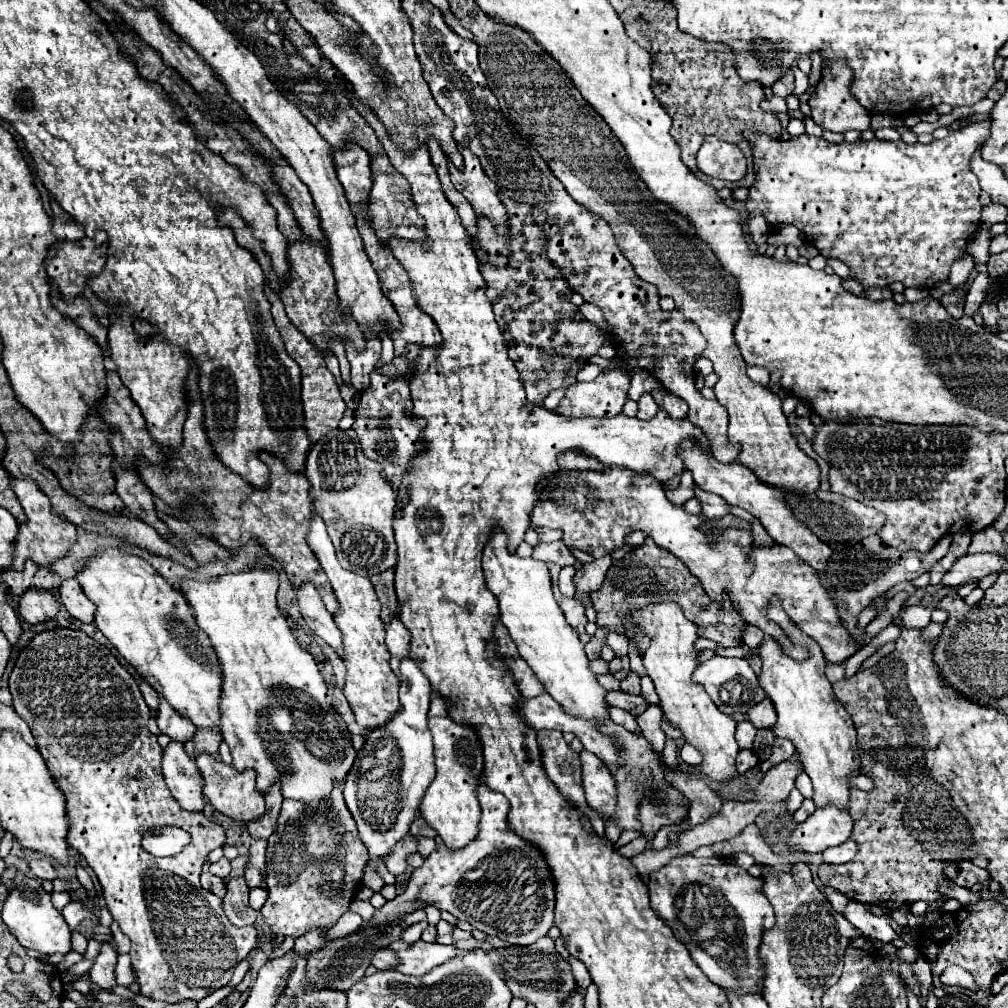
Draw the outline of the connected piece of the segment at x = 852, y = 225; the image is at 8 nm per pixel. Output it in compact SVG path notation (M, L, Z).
M992 119L974 121L958 131L950 131L944 139L922 133L918 135L920 143L912 145L880 139L836 145L810 135L782 141L744 131L748 143L752 143L756 171L746 209L750 217L762 213L768 225L796 225L820 255L846 263L852 277L864 287L886 287L900 281L904 287L932 289L936 283L948 281L952 263L964 257L970 235L980 227L980 185L970 171L970 161L982 143L988 141L990 123Z

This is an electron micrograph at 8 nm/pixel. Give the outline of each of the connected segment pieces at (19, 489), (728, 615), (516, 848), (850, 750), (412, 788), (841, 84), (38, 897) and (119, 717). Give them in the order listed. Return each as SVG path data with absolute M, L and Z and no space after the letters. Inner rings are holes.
M10 479L12 491L18 495L22 509L26 513L26 521L18 523L18 535L14 539L14 567L24 569L24 561L32 559L40 567L50 567L58 557L62 557L70 545L76 539L76 527L66 521L64 517L58 517L52 513L50 499L40 491L38 483L32 483L32 479Z
M646 539L644 545L640 545L632 553L628 553L624 559L612 563L600 591L596 591L596 595L592 595L592 603L598 613L598 621L596 621L598 631L584 647L588 659L590 661L600 659L600 649L602 649L602 643L606 641L606 631L602 631L602 629L610 629L610 631L624 629L622 617L624 615L628 617L630 607L642 607L642 605L660 603L660 601L676 601L682 607L684 615L700 627L702 637L712 639L722 647L742 645L742 627L746 623L736 613L730 599L724 595L722 603L712 601L706 595L706 591L700 587L700 581L688 571L688 567L684 567L682 559L678 559L676 555L672 555L670 551L666 551L662 547L656 547L652 543L652 539Z
M484 781L478 783L476 791L482 809L478 835L460 849L436 845L424 859L424 865L412 871L406 891L378 909L364 927L398 923L402 915L434 903L440 911L448 911L468 921L474 929L514 945L532 945L548 933L554 923L556 883L546 863L546 855L538 845L522 839L508 827L508 799L488 789Z
M774 595L768 603L768 619L772 619L794 645L802 645L808 649L808 659L792 659L784 655L780 643L776 639L768 637L758 647L758 655L762 659L762 675L760 685L768 693L768 697L774 703L774 709L778 713L776 721L776 737L788 737L800 751L804 771L812 779L814 785L814 803L816 807L826 805L848 805L848 773L858 773L860 759L858 759L858 747L856 747L856 729L842 707L840 701L836 701L836 695L832 691L830 681L826 679L826 659L822 655L820 645L812 637L804 637L802 631L788 619L786 611L780 609L780 599Z
M406 657L400 661L400 707L398 713L386 723L386 727L378 727L366 733L364 747L358 751L352 769L346 775L344 781L344 799L346 805L358 825L358 833L362 843L366 845L368 853L374 857L386 857L390 849L400 841L408 829L414 817L418 815L420 799L428 787L428 783L434 779L434 753L432 753L432 735L428 731L428 707L430 707L430 683L426 675L420 671L420 661Z
M834 61L834 63L828 63L824 67L822 79L820 79L820 83L816 87L816 93L808 101L808 105L812 107L812 119L822 129L836 131L836 133L846 133L850 129L866 131L870 127L870 113L864 107L860 107L860 103L852 95L848 95L850 93L848 91L850 83L852 83L852 71L848 69L846 63Z
M16 873L12 879L12 887L2 907L2 921L10 929L10 933L18 939L20 945L26 949L36 949L44 955L52 953L68 953L70 945L70 929L58 909L54 909L50 901L50 893L42 889L42 885L32 877L28 879L24 873Z
M54 627L54 629L46 629L42 633L36 633L28 645L20 651L16 663L14 663L14 669L8 677L8 687L10 687L10 693L12 693L12 707L16 709L16 713L28 723L34 739L36 739L36 745L38 745L38 751L40 755L44 757L46 761L46 767L52 775L52 779L56 781L56 785L62 789L64 793L64 799L66 799L66 813L68 813L68 837L66 841L70 843L70 847L74 847L80 855L86 857L88 865L92 867L92 871L96 873L100 885L102 885L102 895L104 895L104 901L106 901L106 907L110 911L110 915L114 917L114 921L118 921L120 929L124 935L130 937L132 941L132 947L130 947L130 957L132 957L132 967L134 971L138 973L138 983L140 983L140 993L144 997L150 997L150 999L158 999L158 1001L164 1001L164 1003L180 1003L184 999L196 999L200 1001L202 997L210 995L212 991L224 987L230 977L232 977L232 971L236 969L236 965L248 957L248 953L256 947L256 927L236 927L230 923L230 919L224 915L224 909L222 909L222 899L212 895L210 891L204 891L200 887L200 871L202 871L202 865L208 857L208 853L216 847L222 847L224 841L226 841L226 835L224 835L224 829L210 821L202 811L184 811L182 807L178 807L180 803L176 803L176 799L172 799L172 793L168 791L166 783L164 783L164 777L162 777L162 771L160 771L160 759L162 759L162 747L158 745L156 741L156 735L150 733L148 729L148 717L150 717L150 707L144 703L142 699L142 693L138 689L138 683L134 681L134 677L126 671L124 665L120 665L120 661L112 655L112 651L104 645L98 645L92 637L88 637L86 633L82 631L76 631L76 629L66 629L66 627ZM164 827L180 827L184 831L190 833L192 841L178 853L178 855L172 855L172 857L154 857L150 855L144 847L142 847L142 839L144 839L144 833L160 833L164 831Z

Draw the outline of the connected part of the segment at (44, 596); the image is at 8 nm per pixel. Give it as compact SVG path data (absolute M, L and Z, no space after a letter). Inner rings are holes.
M30 587L30 591L24 591L24 595L20 597L18 611L24 621L40 623L52 619L58 613L58 601L50 591Z

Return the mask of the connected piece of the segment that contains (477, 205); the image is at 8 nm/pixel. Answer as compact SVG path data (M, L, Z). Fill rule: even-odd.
M462 149L462 157L464 157L462 169L448 167L454 187L470 201L476 215L488 217L498 229L498 233L508 233L508 217L502 201L496 195L498 193L496 183L490 181L488 175L484 175L484 169L480 167L480 159L476 159L476 155Z

